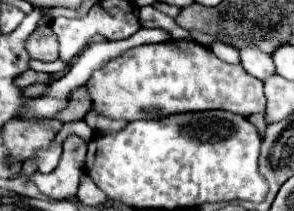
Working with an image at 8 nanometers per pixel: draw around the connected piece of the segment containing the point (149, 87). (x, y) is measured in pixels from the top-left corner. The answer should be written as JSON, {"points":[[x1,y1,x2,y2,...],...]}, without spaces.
{"points":[[168,40,130,48,94,70,84,86,92,102,90,110,126,122,204,110,230,110,248,118,266,108,262,80,246,74,240,64,222,62,194,40]]}

